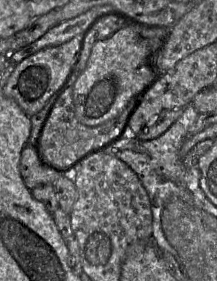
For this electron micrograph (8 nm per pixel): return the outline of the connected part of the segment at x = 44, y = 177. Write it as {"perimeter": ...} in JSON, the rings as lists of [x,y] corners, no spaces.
{"perimeter":[[[26,145],[21,152],[20,173],[30,191],[41,185],[53,185],[62,175],[57,169],[45,164],[31,145]]]}

